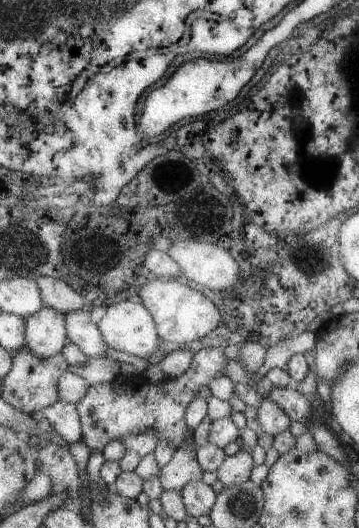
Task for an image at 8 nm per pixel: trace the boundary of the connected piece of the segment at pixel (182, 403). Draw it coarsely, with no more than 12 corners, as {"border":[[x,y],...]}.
{"border":[[220,347],[201,348],[173,380],[135,374],[75,400],[81,441],[101,451],[148,429],[180,447],[184,409],[222,376]]}

